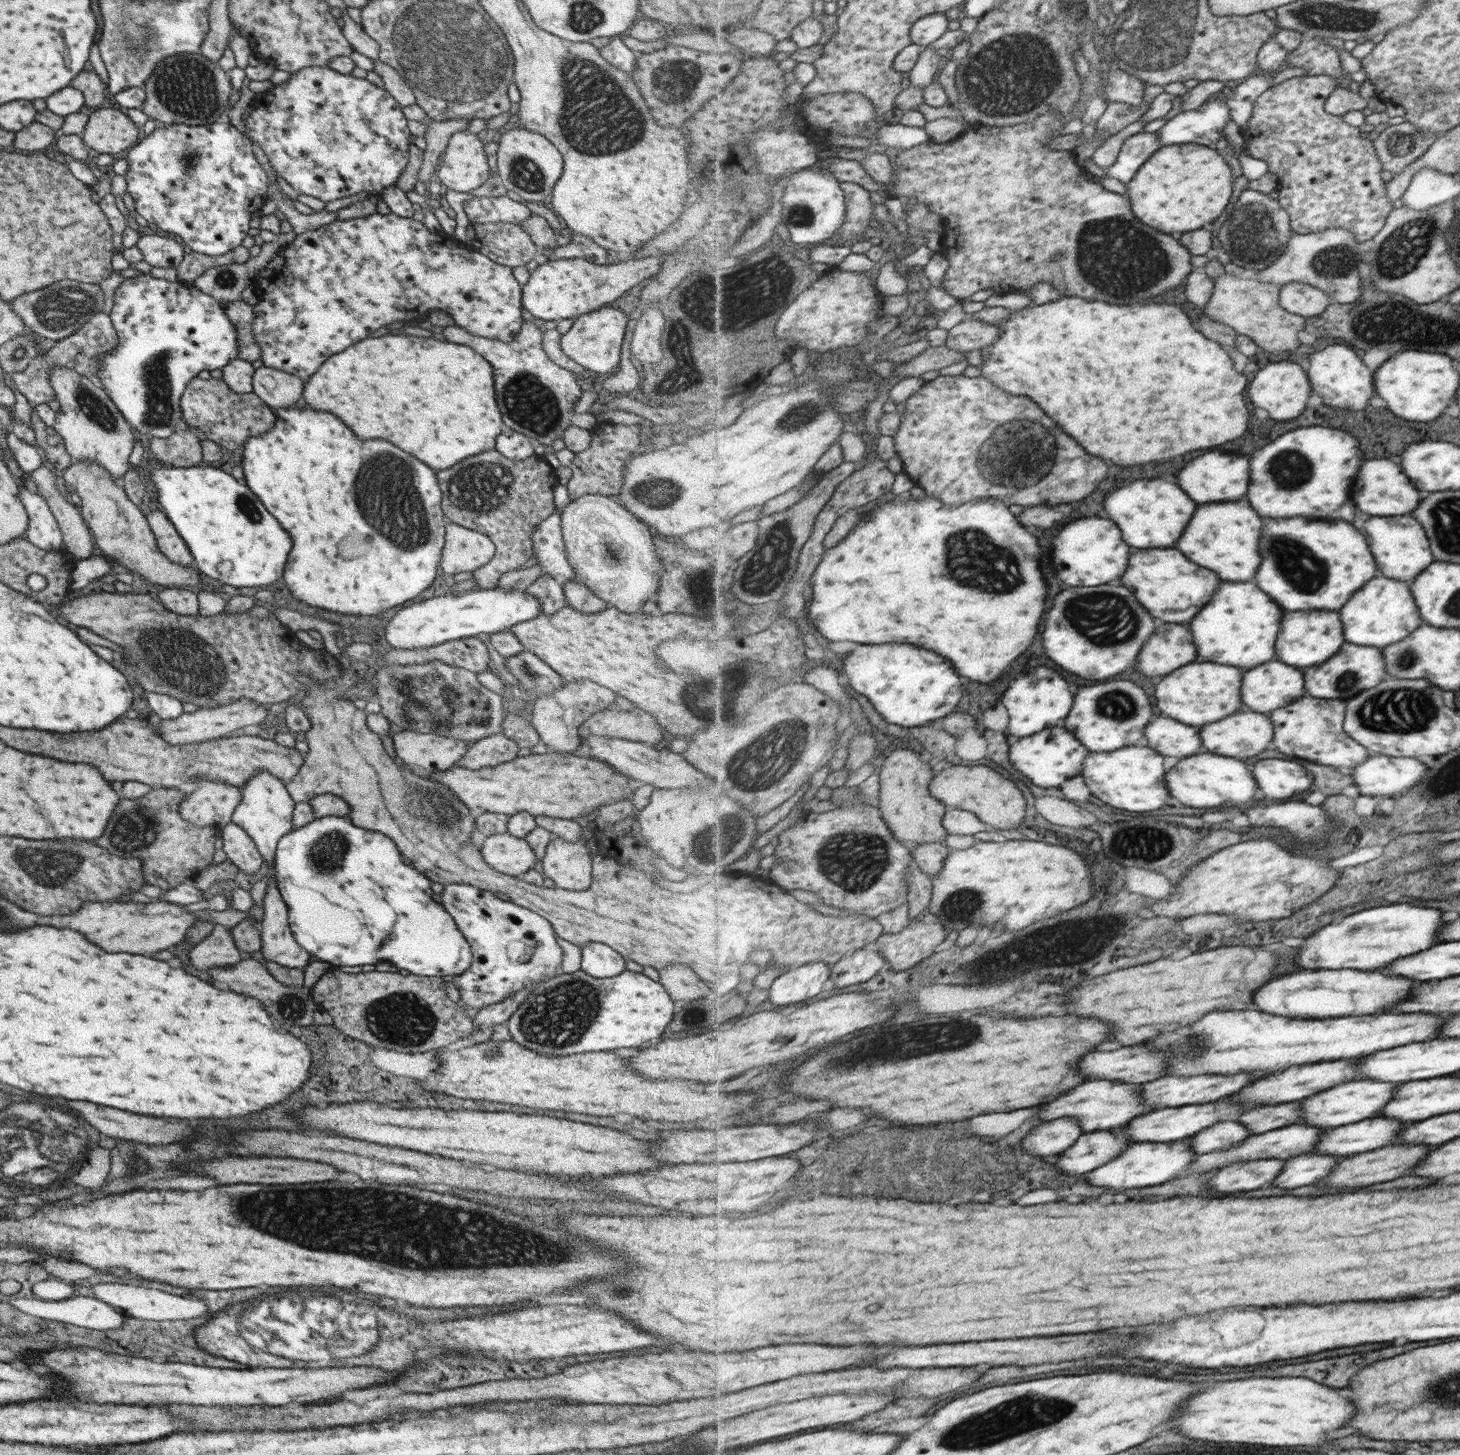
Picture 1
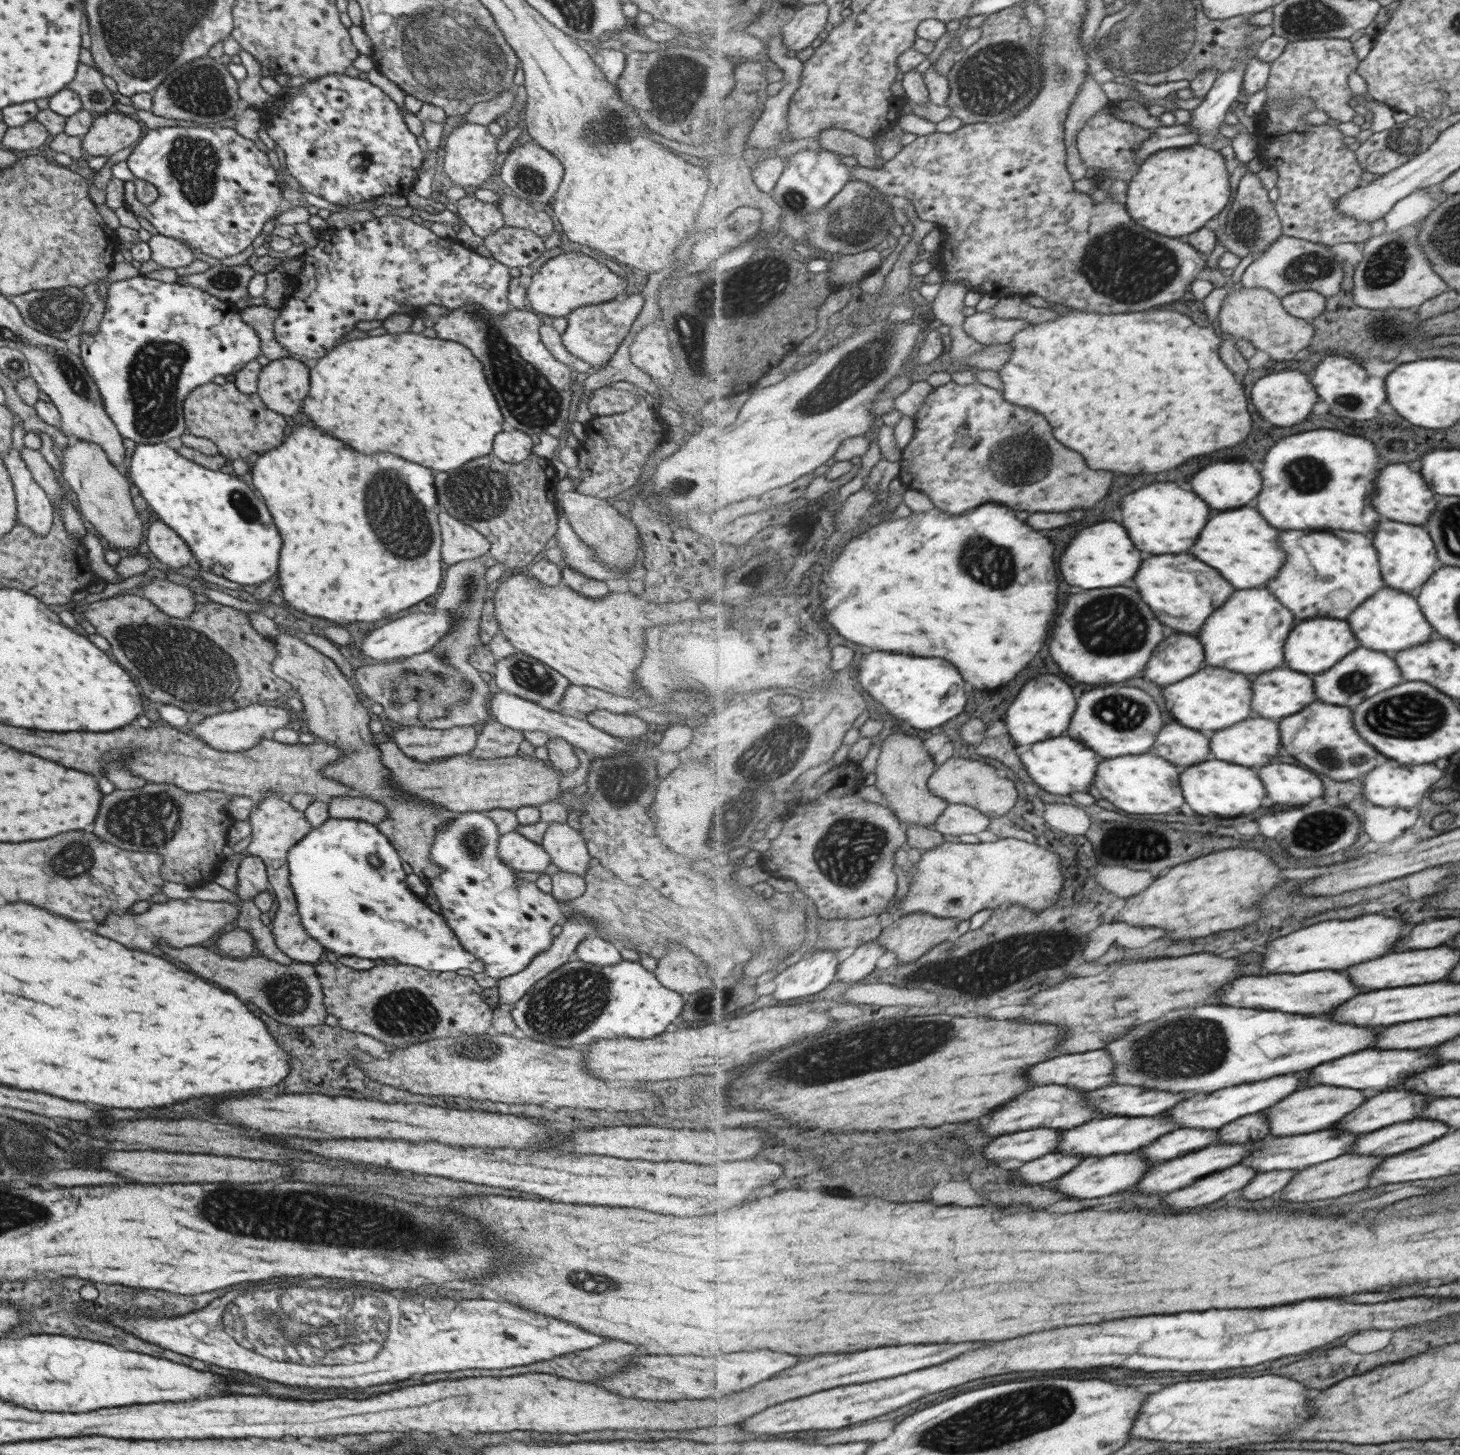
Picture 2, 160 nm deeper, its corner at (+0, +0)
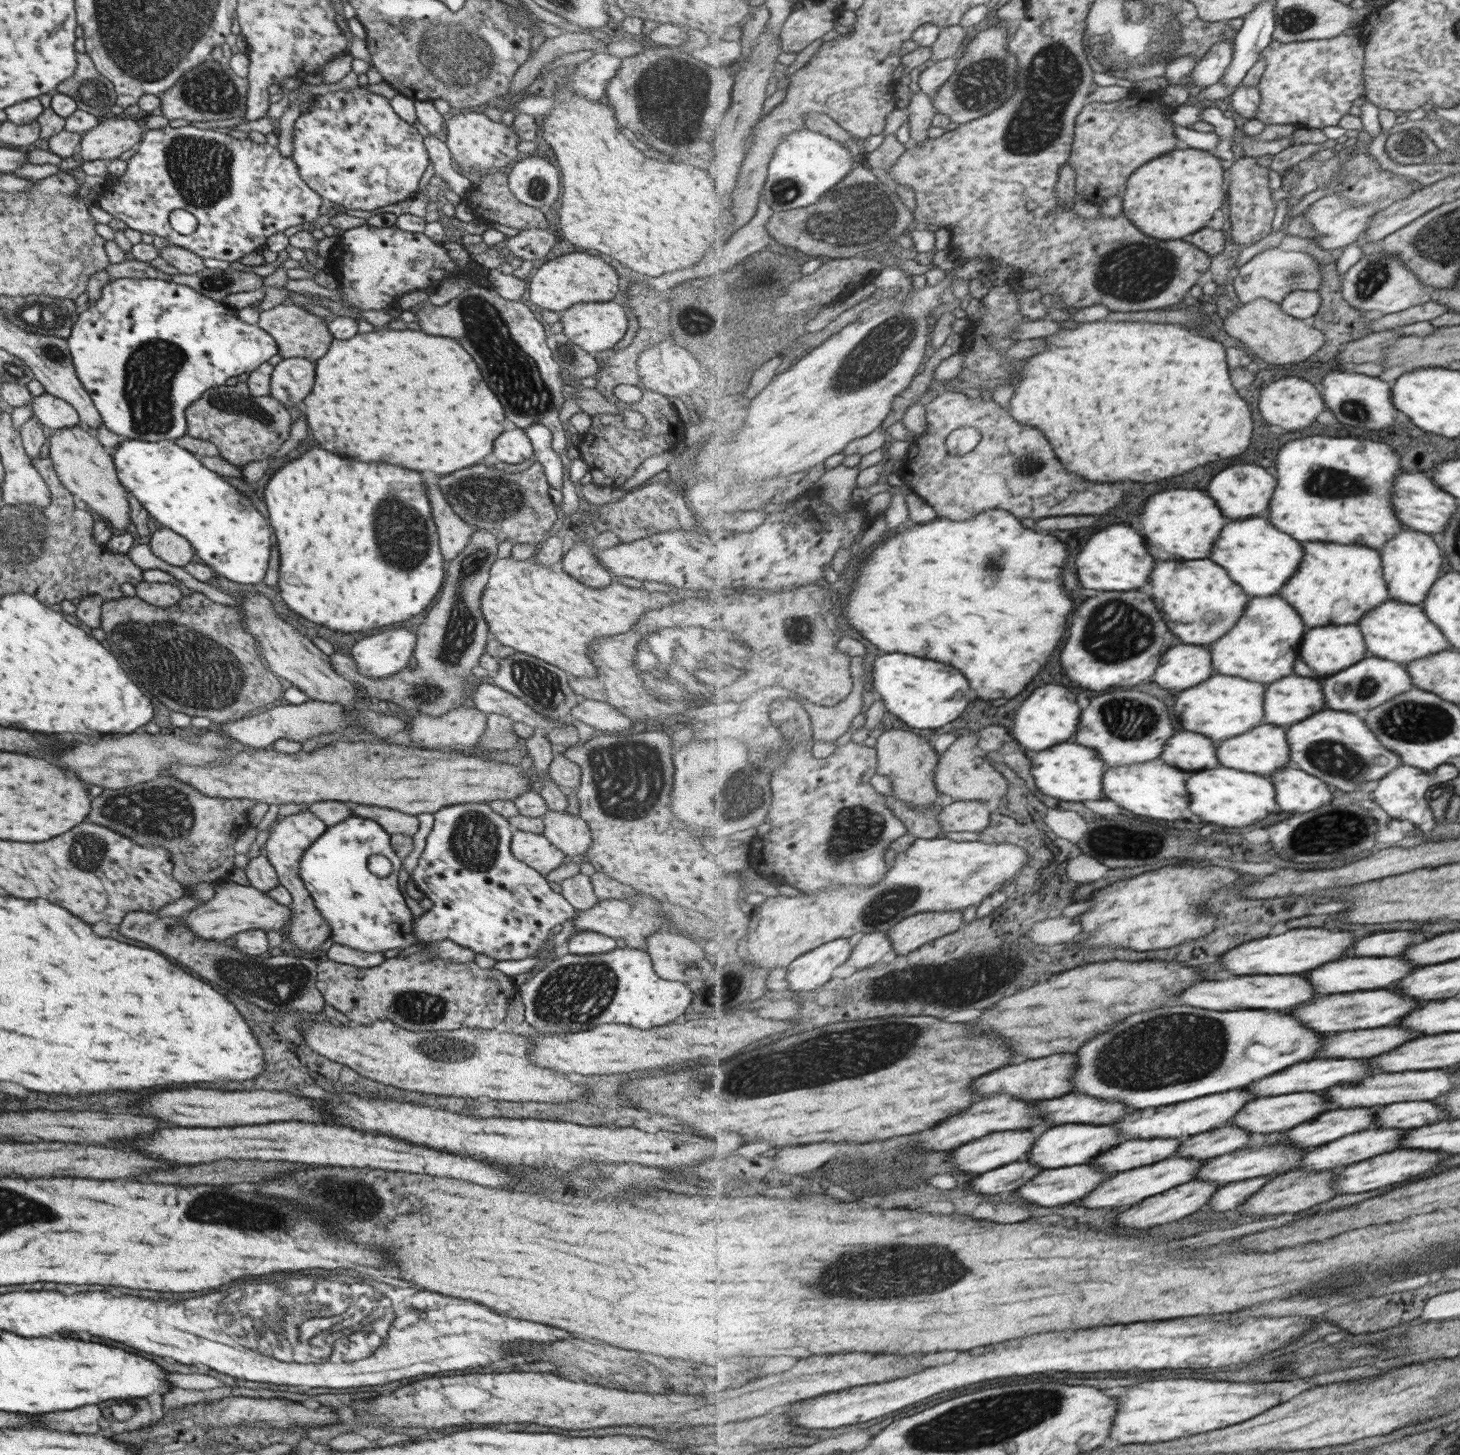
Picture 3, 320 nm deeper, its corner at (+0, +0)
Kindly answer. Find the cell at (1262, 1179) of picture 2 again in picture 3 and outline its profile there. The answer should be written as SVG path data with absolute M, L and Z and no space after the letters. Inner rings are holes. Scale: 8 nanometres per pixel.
M1253 1178L1253 1180L1245 1180L1245 1182L1235 1182L1235 1184L1227 1184L1225 1188L1221 1185L1215 1194L1209 1199L1208 1206L1217 1212L1227 1212L1233 1210L1245 1200L1249 1200L1253 1194L1267 1184L1267 1178Z

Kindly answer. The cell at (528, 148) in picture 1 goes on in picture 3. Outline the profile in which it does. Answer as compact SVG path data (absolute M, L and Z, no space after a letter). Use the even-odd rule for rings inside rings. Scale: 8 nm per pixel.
M521 156L515 164L506 169L508 176L508 189L511 194L527 206L548 208L557 200L559 194L559 171L558 168L549 164L547 160L540 157Z

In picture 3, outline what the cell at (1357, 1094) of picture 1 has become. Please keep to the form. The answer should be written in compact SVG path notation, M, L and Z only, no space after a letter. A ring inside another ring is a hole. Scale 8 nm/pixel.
M1297 1092L1297 1094L1283 1094L1283 1096L1271 1096L1271 1098L1257 1098L1252 1103L1243 1106L1228 1124L1236 1124L1243 1130L1266 1135L1294 1129L1295 1126L1309 1122L1327 1110L1329 1110L1329 1104L1317 1092L1301 1092L1301 1094Z

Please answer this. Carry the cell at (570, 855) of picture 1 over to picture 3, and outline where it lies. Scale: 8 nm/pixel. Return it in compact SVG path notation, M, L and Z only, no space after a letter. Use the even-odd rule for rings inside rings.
M546 811L541 819L544 824L542 835L566 857L577 858L578 854L585 854L592 843L587 823L578 815Z

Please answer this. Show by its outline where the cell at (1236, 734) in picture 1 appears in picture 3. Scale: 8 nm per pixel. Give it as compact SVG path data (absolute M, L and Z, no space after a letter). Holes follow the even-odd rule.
M1265 724L1253 732L1249 730L1249 734L1240 734L1240 736L1241 738L1239 736L1231 738L1229 742L1223 742L1219 746L1219 756L1221 756L1223 766L1267 776L1267 774L1273 774L1281 768L1286 768L1292 758L1291 746L1287 742L1287 730L1281 726Z

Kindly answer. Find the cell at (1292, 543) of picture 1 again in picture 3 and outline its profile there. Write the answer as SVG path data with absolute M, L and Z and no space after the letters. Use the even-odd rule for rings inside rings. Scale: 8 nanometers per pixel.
M1305 542L1303 546L1305 566L1301 566L1301 574L1297 574L1297 578L1281 590L1281 598L1301 610L1301 618L1305 618L1307 626L1357 624L1367 613L1388 600L1388 587L1378 549L1363 544L1343 546L1333 542Z

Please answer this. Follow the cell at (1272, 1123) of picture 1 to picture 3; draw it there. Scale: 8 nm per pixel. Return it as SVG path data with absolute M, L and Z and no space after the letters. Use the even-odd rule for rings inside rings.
M1236 1124L1213 1129L1195 1136L1183 1138L1178 1156L1208 1160L1242 1149L1251 1142L1251 1133L1239 1128Z

